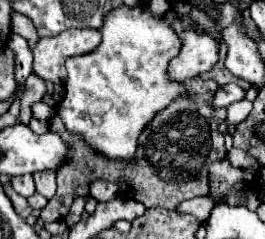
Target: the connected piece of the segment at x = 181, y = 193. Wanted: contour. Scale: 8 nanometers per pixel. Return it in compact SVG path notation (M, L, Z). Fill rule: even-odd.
M192 77L184 81L184 87L186 95L176 97L166 109L156 113L152 123L144 127L144 131L138 137L138 153L130 161L120 161L120 159L110 161L102 155L96 155L96 151L90 149L82 137L74 143L62 119L56 115L50 121L50 131L58 133L62 139L66 139L72 145L72 159L58 169L58 191L42 209L40 217L46 223L64 219L70 211L72 201L76 197L84 197L88 193L90 183L96 179L106 179L116 183L120 187L122 197L136 199L146 207L174 209L184 199L208 195L210 191L208 167L210 163L226 155L224 135L218 131L218 125L226 119L226 109L214 109L212 105L214 93L218 89L214 81ZM76 155L82 155L84 165L80 165L80 159L76 159Z

